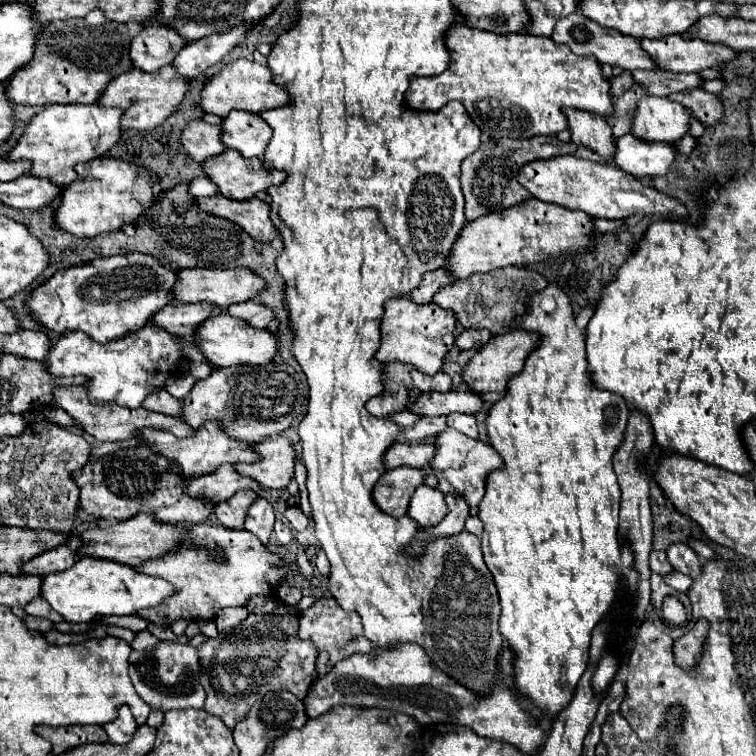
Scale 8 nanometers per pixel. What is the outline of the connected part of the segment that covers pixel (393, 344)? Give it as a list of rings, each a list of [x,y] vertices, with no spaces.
[[[393,297],[385,303],[385,315],[381,321],[381,349],[377,351],[377,359],[383,363],[403,361],[415,365],[415,369],[425,371],[427,375],[435,375],[443,369],[443,363],[449,351],[455,347],[455,313],[439,307],[437,303],[419,305],[409,297]]]

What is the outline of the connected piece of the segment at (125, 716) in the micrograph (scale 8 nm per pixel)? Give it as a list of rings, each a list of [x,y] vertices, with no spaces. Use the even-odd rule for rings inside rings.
[[[121,707],[119,717],[117,717],[115,721],[111,721],[111,723],[105,723],[105,725],[103,725],[103,729],[107,731],[107,735],[109,735],[111,743],[119,743],[119,745],[129,743],[129,741],[131,741],[131,737],[135,735],[137,727],[139,727],[139,725],[135,723],[135,719],[133,719],[133,715],[131,715],[131,709],[129,709],[129,707]]]

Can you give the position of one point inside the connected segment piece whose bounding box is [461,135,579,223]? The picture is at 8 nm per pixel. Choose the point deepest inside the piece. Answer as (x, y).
(489, 176)

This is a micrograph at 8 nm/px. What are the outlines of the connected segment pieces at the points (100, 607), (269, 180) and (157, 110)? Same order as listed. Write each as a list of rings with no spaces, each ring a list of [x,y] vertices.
[[[79,557],[77,563],[71,569],[43,577],[41,595],[49,601],[49,605],[57,613],[61,613],[65,617],[65,621],[85,623],[85,621],[95,619],[97,613],[101,613],[101,615],[133,615],[133,613],[137,613],[141,609],[157,607],[165,599],[175,595],[175,587],[171,583],[159,579],[159,577],[143,575],[141,571],[137,571],[137,569],[133,569],[129,565],[123,565],[123,563],[115,563],[115,561],[109,561],[109,559],[95,559],[95,557]]]
[[[227,149],[215,159],[207,159],[203,169],[219,185],[219,193],[237,201],[253,199],[287,179],[285,171],[269,169],[261,159],[245,159],[233,149]]]
[[[167,65],[159,71],[153,71],[153,73],[145,73],[141,69],[131,69],[127,73],[119,75],[119,79],[111,81],[111,87],[107,87],[99,105],[123,109],[125,111],[123,129],[155,129],[181,107],[187,91],[189,91],[187,83],[189,83],[189,79],[179,75],[177,69],[171,65]]]

